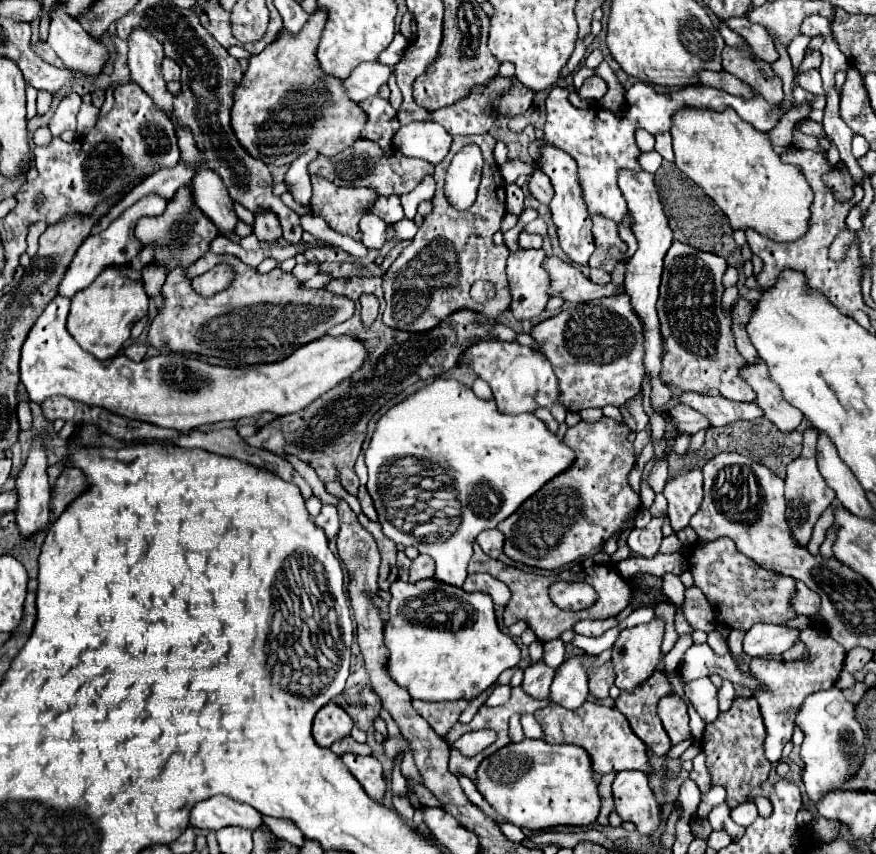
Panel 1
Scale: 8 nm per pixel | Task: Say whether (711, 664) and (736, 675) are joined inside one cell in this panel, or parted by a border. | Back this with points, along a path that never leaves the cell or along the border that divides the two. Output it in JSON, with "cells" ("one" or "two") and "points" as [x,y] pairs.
{"cells":"one","points":[[716,670]]}

